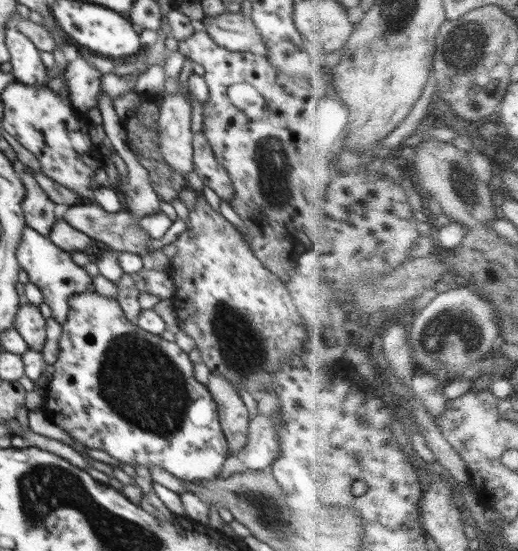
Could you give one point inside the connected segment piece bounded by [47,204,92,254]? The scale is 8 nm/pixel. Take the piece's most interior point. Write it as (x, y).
(66, 237)

